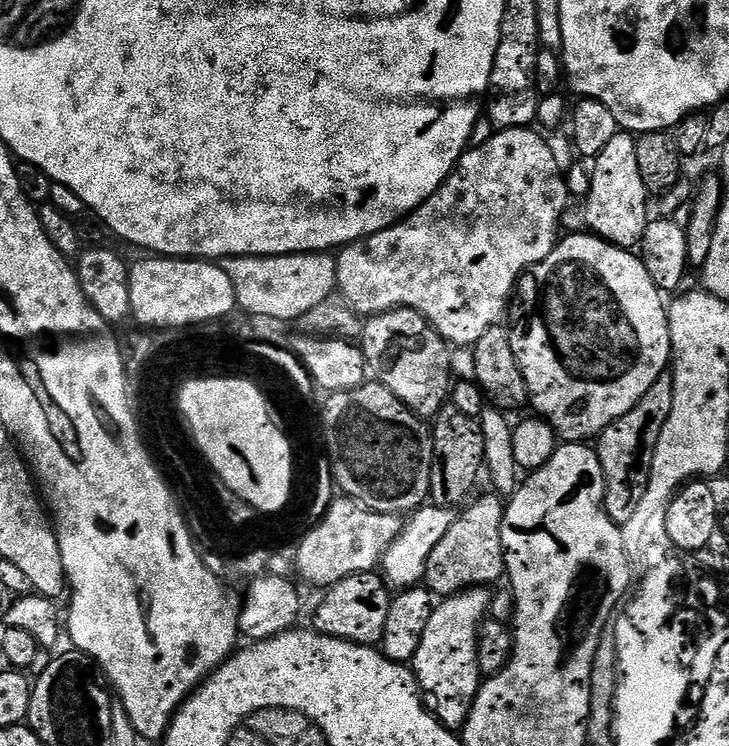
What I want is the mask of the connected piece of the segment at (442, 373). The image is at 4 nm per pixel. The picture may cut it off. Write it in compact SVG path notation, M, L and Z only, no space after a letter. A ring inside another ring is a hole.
M395 308L369 316L364 320L364 332L359 343L367 371L375 383L386 386L394 398L401 400L418 417L435 418L440 415L449 403L454 383L453 353L448 341L437 334L425 316L409 308Z

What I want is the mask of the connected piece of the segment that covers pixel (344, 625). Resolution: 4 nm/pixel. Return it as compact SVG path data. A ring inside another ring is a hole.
M379 571L359 572L331 585L323 593L324 601L316 608L315 631L355 644L376 646L383 641L388 620L392 617L393 593Z

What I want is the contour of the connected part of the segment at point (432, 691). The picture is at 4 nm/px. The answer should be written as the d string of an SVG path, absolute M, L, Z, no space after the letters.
M483 587L470 588L457 596L441 599L410 662L419 691L432 695L431 707L436 719L453 730L463 729L468 721L470 705L480 692L482 676L478 654L482 625L486 620L484 615L488 612L488 596L484 592L487 591Z

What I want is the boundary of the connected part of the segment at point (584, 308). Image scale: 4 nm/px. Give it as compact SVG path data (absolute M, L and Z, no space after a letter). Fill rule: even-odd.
M595 234L587 235L568 237L565 235L553 248L552 253L541 264L531 269L530 276L536 279L537 316L520 316L516 320L516 325L510 328L510 335L516 349L516 357L520 359L520 369L528 383L529 393L531 393L531 407L533 409L536 407L540 411L537 413L555 428L557 437L568 442L588 442L591 441L591 436L592 439L599 437L601 432L607 430L618 418L626 415L642 397L649 395L661 383L660 375L667 368L669 371L674 360L670 326L668 325L666 296L665 293L660 291L654 278L650 276L650 270L644 264L643 259L635 251L620 248L616 244L610 244L607 240L601 240Z

